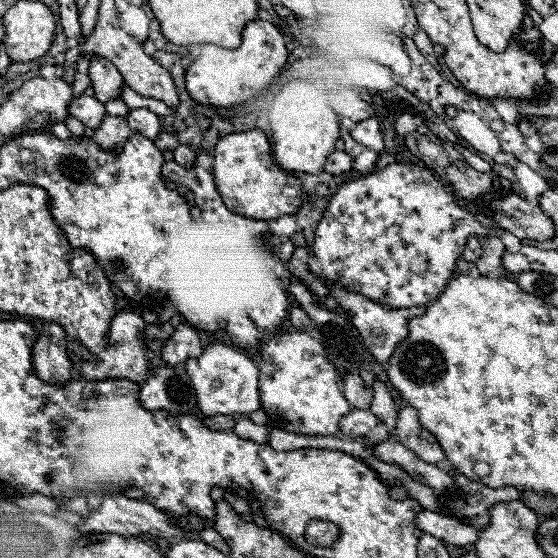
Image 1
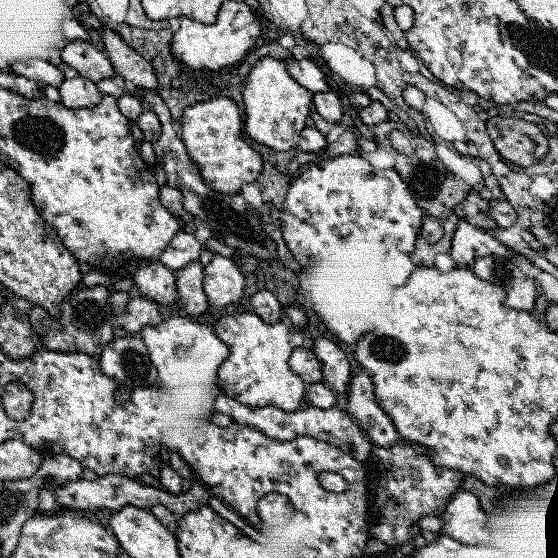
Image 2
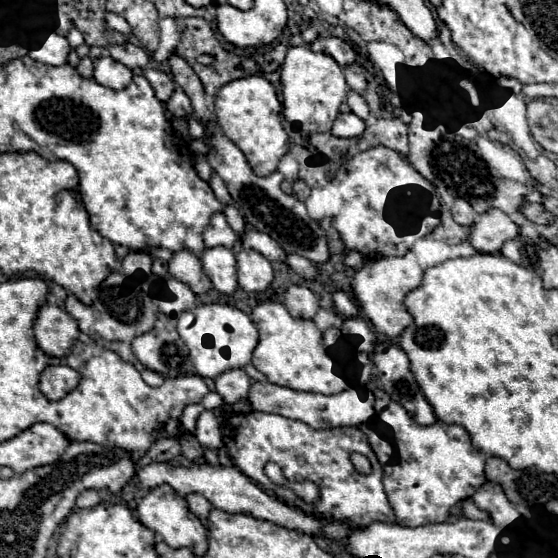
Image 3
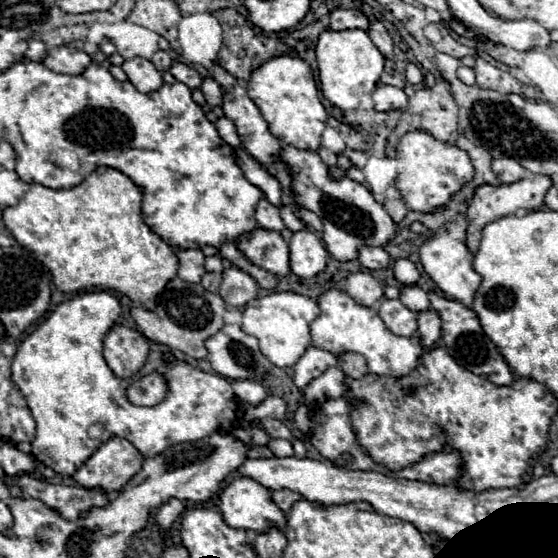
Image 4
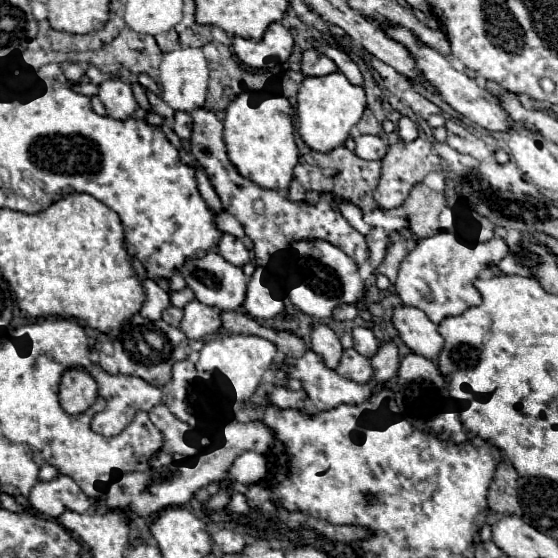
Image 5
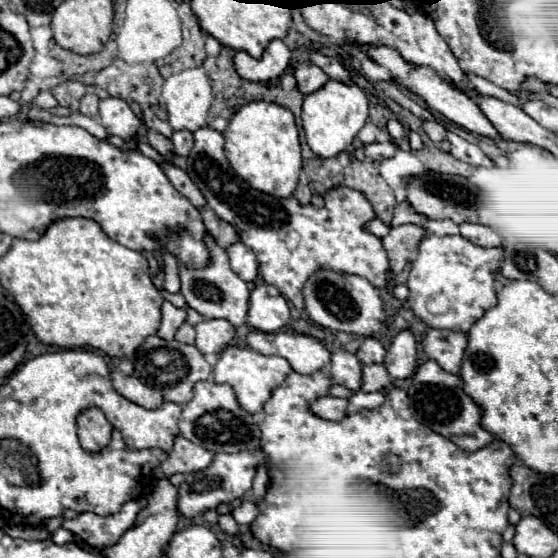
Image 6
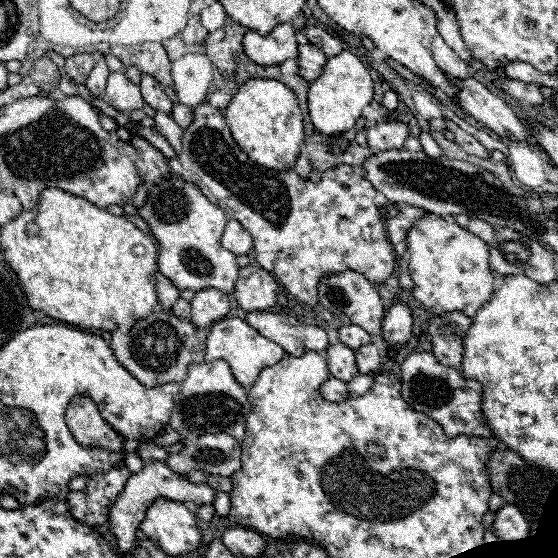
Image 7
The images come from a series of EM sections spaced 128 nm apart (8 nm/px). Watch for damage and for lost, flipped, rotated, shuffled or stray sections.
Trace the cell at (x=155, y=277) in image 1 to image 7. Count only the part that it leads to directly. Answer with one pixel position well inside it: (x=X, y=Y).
(x=36, y=143)

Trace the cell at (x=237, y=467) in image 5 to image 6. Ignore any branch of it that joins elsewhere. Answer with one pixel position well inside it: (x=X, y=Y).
(x=247, y=513)

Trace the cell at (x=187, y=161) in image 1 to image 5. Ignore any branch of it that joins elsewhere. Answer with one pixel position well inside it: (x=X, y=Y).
(x=183, y=120)

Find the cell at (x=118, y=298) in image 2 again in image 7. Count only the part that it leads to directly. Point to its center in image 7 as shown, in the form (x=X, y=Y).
(x=182, y=309)

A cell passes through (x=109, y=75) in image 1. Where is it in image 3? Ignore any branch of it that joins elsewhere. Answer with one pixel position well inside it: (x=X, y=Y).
(x=132, y=57)

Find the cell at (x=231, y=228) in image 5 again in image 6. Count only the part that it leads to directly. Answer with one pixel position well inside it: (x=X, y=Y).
(x=223, y=231)

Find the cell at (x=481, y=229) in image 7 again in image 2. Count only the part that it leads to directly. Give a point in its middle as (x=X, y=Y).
(x=432, y=232)

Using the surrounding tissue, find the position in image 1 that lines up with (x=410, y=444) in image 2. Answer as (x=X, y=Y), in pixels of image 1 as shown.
(x=460, y=456)

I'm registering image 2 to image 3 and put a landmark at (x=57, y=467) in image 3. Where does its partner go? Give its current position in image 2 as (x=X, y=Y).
(x=26, y=478)

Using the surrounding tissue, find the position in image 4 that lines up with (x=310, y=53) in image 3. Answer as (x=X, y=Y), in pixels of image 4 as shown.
(x=335, y=35)

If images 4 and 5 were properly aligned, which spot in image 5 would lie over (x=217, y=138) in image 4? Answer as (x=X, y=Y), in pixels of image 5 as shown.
(x=186, y=176)

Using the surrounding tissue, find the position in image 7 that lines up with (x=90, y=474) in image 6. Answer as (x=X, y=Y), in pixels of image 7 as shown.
(x=74, y=448)

